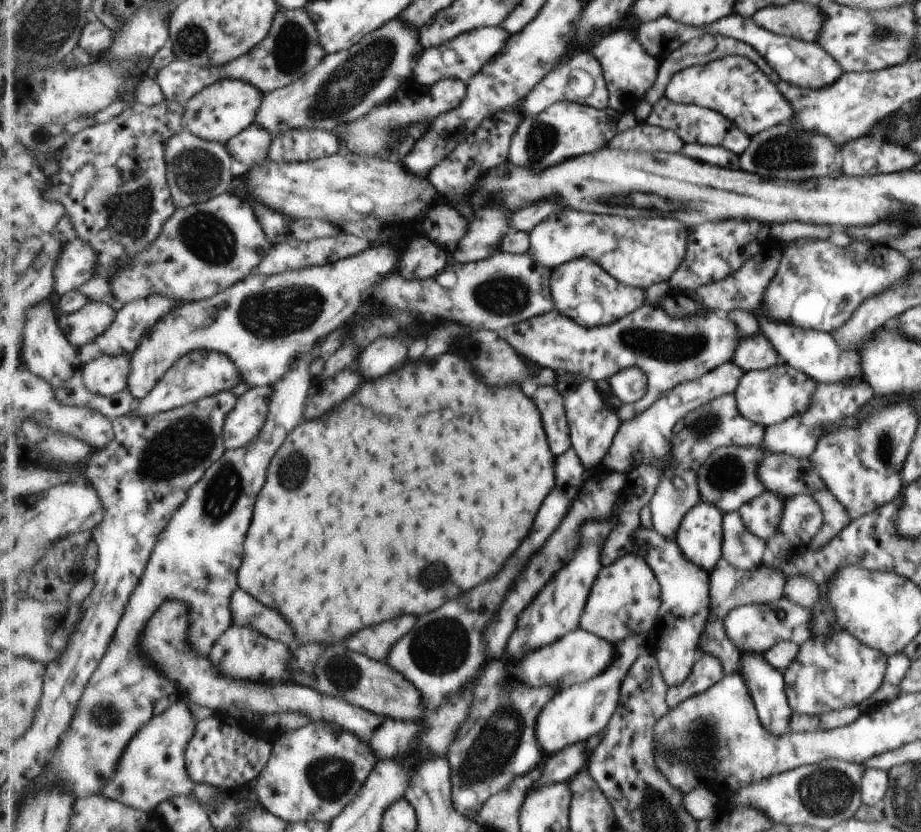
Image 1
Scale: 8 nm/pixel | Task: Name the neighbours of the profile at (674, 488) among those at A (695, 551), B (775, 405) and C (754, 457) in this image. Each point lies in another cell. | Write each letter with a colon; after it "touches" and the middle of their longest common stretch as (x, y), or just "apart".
A: touches (683, 517)
B: touches (743, 415)
C: touches (711, 453)

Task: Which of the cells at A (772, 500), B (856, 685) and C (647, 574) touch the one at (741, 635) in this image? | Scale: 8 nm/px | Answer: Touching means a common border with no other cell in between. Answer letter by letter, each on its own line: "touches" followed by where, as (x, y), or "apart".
A: apart
B: touches (806, 640)
C: apart

